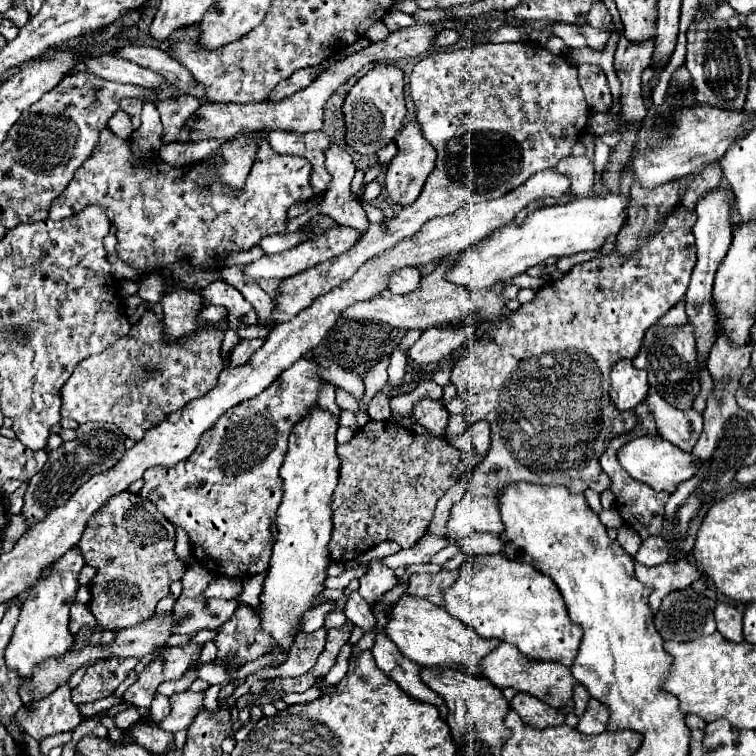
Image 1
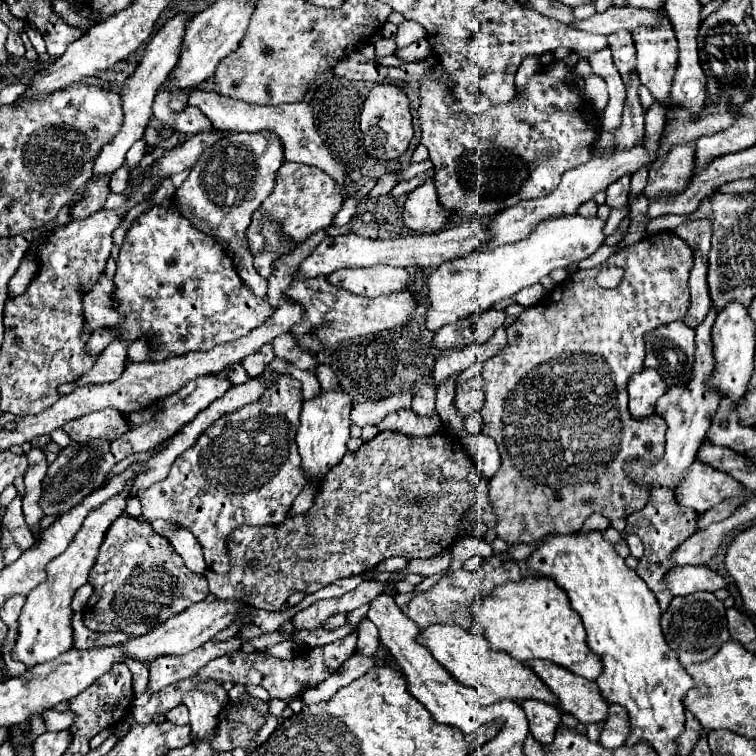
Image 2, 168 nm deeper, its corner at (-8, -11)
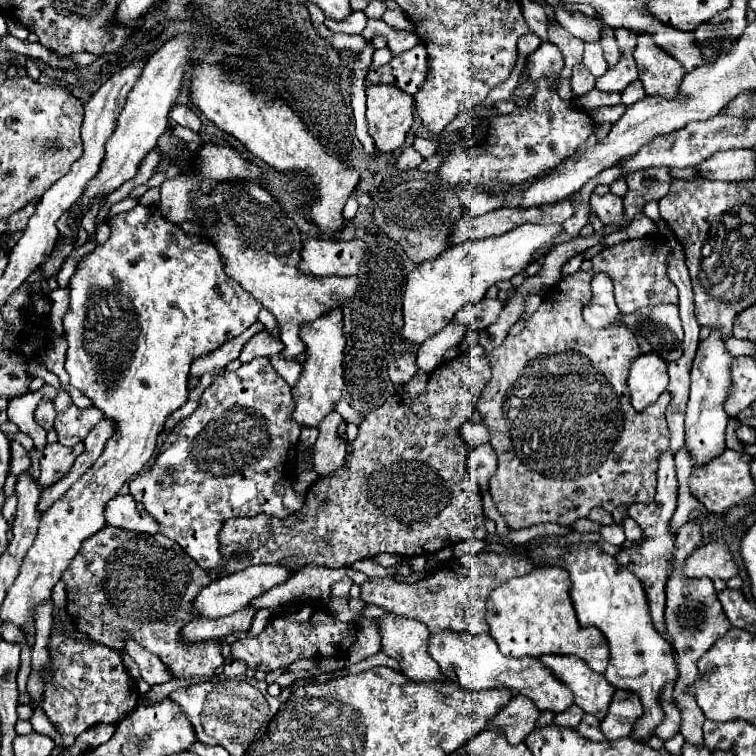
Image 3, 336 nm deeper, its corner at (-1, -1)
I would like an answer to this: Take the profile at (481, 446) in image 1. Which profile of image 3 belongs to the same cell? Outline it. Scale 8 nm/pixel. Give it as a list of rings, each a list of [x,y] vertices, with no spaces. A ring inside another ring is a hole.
[[[489,443],[473,447],[471,455],[469,455],[467,469],[475,477],[477,485],[481,487],[481,491],[489,491],[489,487],[487,487],[489,479],[497,469],[497,455],[495,455],[493,447]]]

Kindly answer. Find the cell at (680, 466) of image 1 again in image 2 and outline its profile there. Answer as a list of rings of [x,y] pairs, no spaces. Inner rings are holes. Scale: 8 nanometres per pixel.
[[[700,461],[692,463],[690,473],[678,483],[676,489],[676,501],[682,507],[690,507],[698,513],[704,513],[706,509],[726,499],[738,505],[746,499],[746,495],[748,493],[744,491],[744,487],[728,473],[716,471]]]

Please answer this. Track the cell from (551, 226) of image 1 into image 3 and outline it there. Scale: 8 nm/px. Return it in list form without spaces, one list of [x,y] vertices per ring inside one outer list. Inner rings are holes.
[[[553,223],[553,225],[521,225],[521,227],[517,227],[505,235],[499,235],[499,237],[489,237],[489,239],[481,239],[481,241],[465,241],[463,245],[449,247],[445,253],[441,253],[433,261],[423,261],[421,265],[417,265],[413,269],[413,273],[409,275],[407,287],[405,287],[403,335],[407,339],[411,339],[413,343],[421,345],[425,339],[439,333],[465,305],[481,301],[491,285],[505,281],[505,279],[513,279],[517,273],[523,273],[531,265],[533,253],[549,247],[553,243],[553,239],[557,239],[557,235],[561,235],[561,233],[563,233],[563,225],[557,225],[557,223]]]

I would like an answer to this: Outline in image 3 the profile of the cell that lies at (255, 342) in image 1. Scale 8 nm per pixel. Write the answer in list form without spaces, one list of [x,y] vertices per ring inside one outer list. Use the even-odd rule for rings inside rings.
[[[261,331],[261,333],[253,335],[245,343],[239,361],[249,363],[249,361],[253,361],[257,357],[271,357],[271,355],[281,353],[281,351],[283,351],[283,343],[279,339],[275,339],[275,337],[271,337],[267,331]]]

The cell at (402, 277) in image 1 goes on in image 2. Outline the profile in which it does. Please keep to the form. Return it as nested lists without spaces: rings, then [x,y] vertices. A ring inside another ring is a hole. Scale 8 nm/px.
[[[372,265],[372,267],[358,267],[358,269],[340,269],[326,277],[328,283],[334,287],[346,289],[356,295],[376,297],[384,293],[396,293],[404,289],[408,283],[408,271],[402,267],[388,267],[388,265]]]

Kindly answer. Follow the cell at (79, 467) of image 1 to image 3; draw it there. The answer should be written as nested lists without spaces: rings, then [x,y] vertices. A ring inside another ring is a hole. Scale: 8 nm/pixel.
[[[47,443],[41,455],[41,475],[37,479],[41,489],[47,489],[49,485],[61,481],[73,467],[73,461],[83,453],[83,443],[77,443],[73,447],[63,447],[61,443]]]

